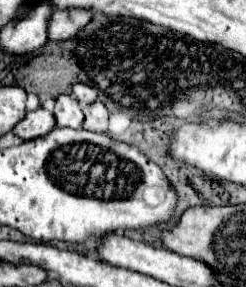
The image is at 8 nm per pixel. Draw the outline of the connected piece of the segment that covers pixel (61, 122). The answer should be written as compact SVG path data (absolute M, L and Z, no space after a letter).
M62 94L56 98L54 116L56 116L56 124L60 128L64 128L64 126L66 128L80 128L84 122L84 114L80 110L80 104L70 94Z

